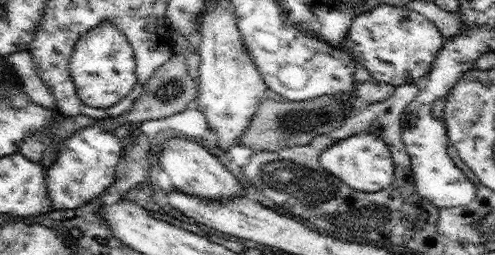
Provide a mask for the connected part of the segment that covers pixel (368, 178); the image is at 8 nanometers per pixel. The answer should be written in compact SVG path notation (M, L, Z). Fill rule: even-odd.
M375 132L354 133L339 146L320 155L321 165L336 175L343 184L365 192L378 192L388 188L395 181L393 156L381 134Z

